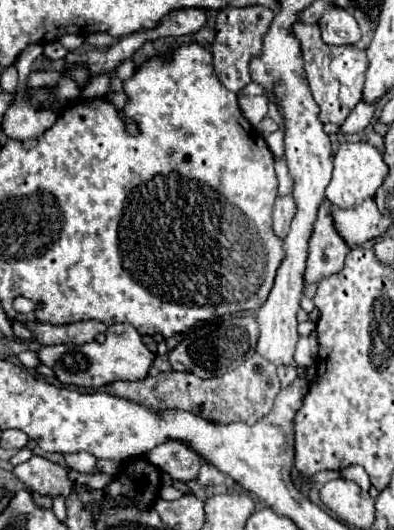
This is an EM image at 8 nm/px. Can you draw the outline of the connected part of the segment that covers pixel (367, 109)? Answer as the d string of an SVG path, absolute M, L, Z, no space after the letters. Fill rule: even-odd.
M361 101L361 103L351 111L351 115L345 119L345 123L341 125L341 133L359 133L359 131L363 131L363 129L369 125L373 113L375 113L375 107L377 107L377 105L371 105L371 103Z

